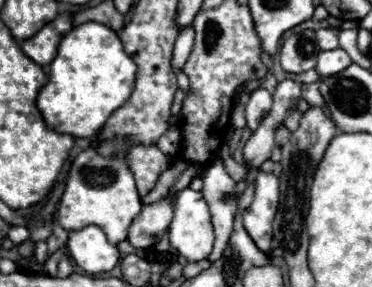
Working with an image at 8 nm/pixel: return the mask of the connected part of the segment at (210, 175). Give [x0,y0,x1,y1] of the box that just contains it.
[202,159,236,261]

